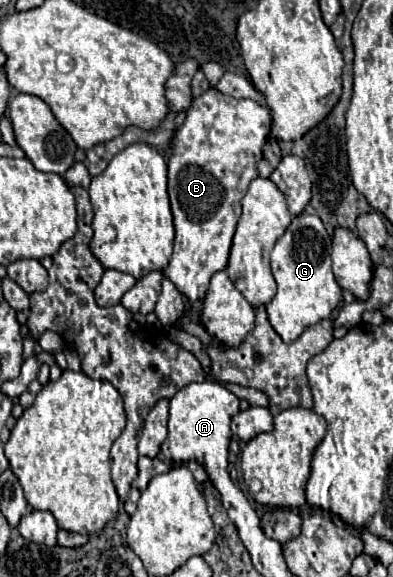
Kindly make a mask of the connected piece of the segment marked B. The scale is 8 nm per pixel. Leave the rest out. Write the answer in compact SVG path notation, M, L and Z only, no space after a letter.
M209 88L193 100L185 122L177 130L169 158L169 200L175 224L175 246L163 274L191 302L203 300L211 276L227 268L233 232L241 216L241 198L249 182L259 176L257 162L263 156L261 150L269 128L271 114L267 106L253 100L237 100Z

